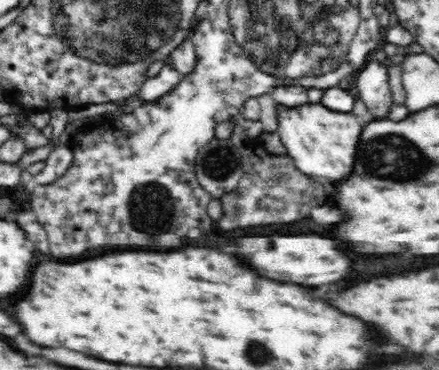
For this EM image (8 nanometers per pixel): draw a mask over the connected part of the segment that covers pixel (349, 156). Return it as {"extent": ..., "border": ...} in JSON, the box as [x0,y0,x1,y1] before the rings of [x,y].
{"extent":[276,103,363,181],"border":[[[322,103],[303,104],[297,107],[276,105],[278,128],[281,141],[286,147],[297,169],[303,174],[313,177],[323,177],[327,181],[341,181],[353,169],[355,147],[363,124],[351,112],[331,111]]]}

